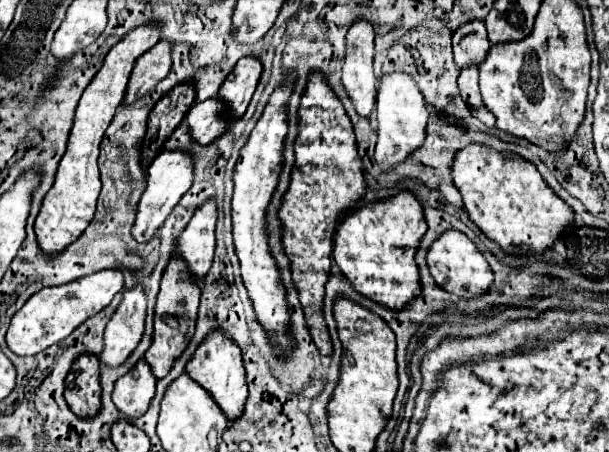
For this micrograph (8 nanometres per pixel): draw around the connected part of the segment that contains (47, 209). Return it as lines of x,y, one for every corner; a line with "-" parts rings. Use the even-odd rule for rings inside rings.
151,22
145,26
139,26
131,32
127,32
107,54
103,68
97,72
93,82
87,86
87,90
81,96
81,102
77,106
75,114
75,124
69,136
67,152
59,164
55,184
47,192
41,212
35,220
35,234
37,234
37,244
45,256
59,256
65,252
69,244
73,244
89,226
95,214
95,204
97,196
101,190
101,180
99,180
99,168
97,168
97,156
99,156
99,144
101,138
115,116
119,104
123,102
125,88
129,82
129,74
133,70
135,60
151,50
159,42
159,24

